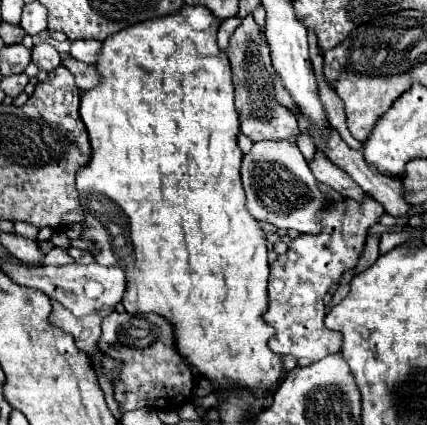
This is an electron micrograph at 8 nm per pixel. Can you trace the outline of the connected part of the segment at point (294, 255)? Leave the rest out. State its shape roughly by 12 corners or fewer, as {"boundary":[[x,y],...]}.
{"boundary":[[338,200],[324,232],[270,264],[272,352],[322,360],[342,346],[324,296],[358,264],[384,208]]}

